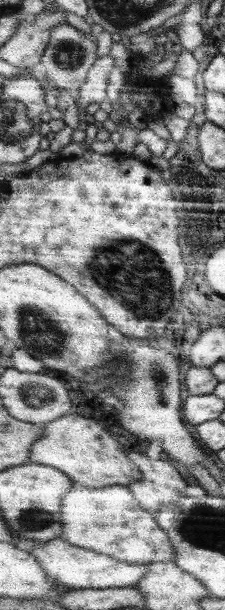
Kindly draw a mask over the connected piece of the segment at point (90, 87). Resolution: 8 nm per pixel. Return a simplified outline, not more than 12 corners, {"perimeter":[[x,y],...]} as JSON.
{"perimeter":[[110,55],[92,65],[76,103],[80,112],[107,99]]}

